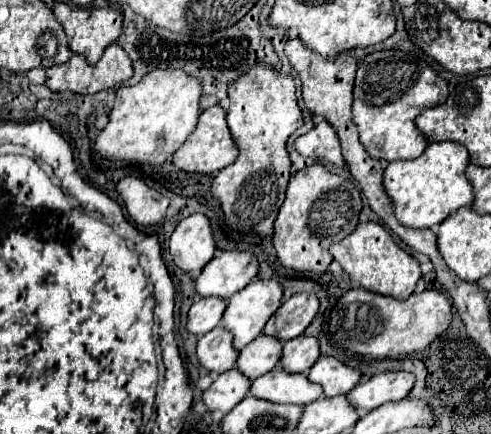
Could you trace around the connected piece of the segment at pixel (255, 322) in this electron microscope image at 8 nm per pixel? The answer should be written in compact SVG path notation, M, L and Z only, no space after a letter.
M253 279L249 287L237 291L223 313L221 325L235 335L233 345L243 349L261 335L269 317L279 309L283 299L281 283L269 279Z

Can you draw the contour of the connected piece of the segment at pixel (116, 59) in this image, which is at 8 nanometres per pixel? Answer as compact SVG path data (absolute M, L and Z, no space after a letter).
M111 43L103 57L99 59L97 65L89 65L85 57L81 55L73 55L67 63L63 65L55 65L55 67L49 67L47 69L47 81L45 85L51 89L51 91L73 91L73 93L79 93L79 95L95 95L99 91L105 91L105 89L111 89L111 87L119 87L121 83L125 83L127 79L131 79L133 75L133 67L131 67L131 59L129 55L123 51L121 45L117 43Z

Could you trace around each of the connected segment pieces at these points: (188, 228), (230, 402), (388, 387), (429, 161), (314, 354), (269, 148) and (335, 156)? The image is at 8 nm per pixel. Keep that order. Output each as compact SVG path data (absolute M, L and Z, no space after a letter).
M195 213L183 219L171 235L171 257L175 265L193 279L199 277L203 267L213 259L215 251L217 245L207 215Z
M235 367L221 373L213 385L203 393L203 403L209 411L223 411L229 413L245 395L249 393L251 381L245 379Z
M387 371L373 375L367 381L361 381L353 391L347 393L349 403L363 415L371 409L387 403L399 401L409 395L415 385L415 375L407 371Z
M455 141L429 143L423 155L407 161L391 161L385 169L385 189L393 201L395 215L405 227L429 229L439 225L459 207L471 205L475 195L465 175L469 165L469 151Z
M301 335L285 343L281 365L289 373L305 373L319 359L319 355L319 339L313 335Z
M259 63L241 75L241 79L229 83L227 91L231 99L227 123L239 147L239 157L231 163L231 167L223 167L217 173L211 191L223 207L229 227L271 237L273 221L283 205L289 183L291 161L287 141L303 125L303 115L295 97L295 83L293 77Z
M325 119L319 121L309 133L297 137L295 149L301 155L311 157L315 161L323 161L323 163L329 163L333 167L345 167L337 131L333 129L331 123L325 123Z

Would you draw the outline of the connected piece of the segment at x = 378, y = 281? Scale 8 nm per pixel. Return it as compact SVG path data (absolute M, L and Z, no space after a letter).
M375 221L359 223L355 231L347 235L347 239L343 239L341 243L333 243L331 255L341 263L351 281L357 281L363 289L369 289L373 293L377 291L379 295L389 295L395 299L407 299L415 291L415 285L421 277L419 261L405 253L393 241L393 237Z

